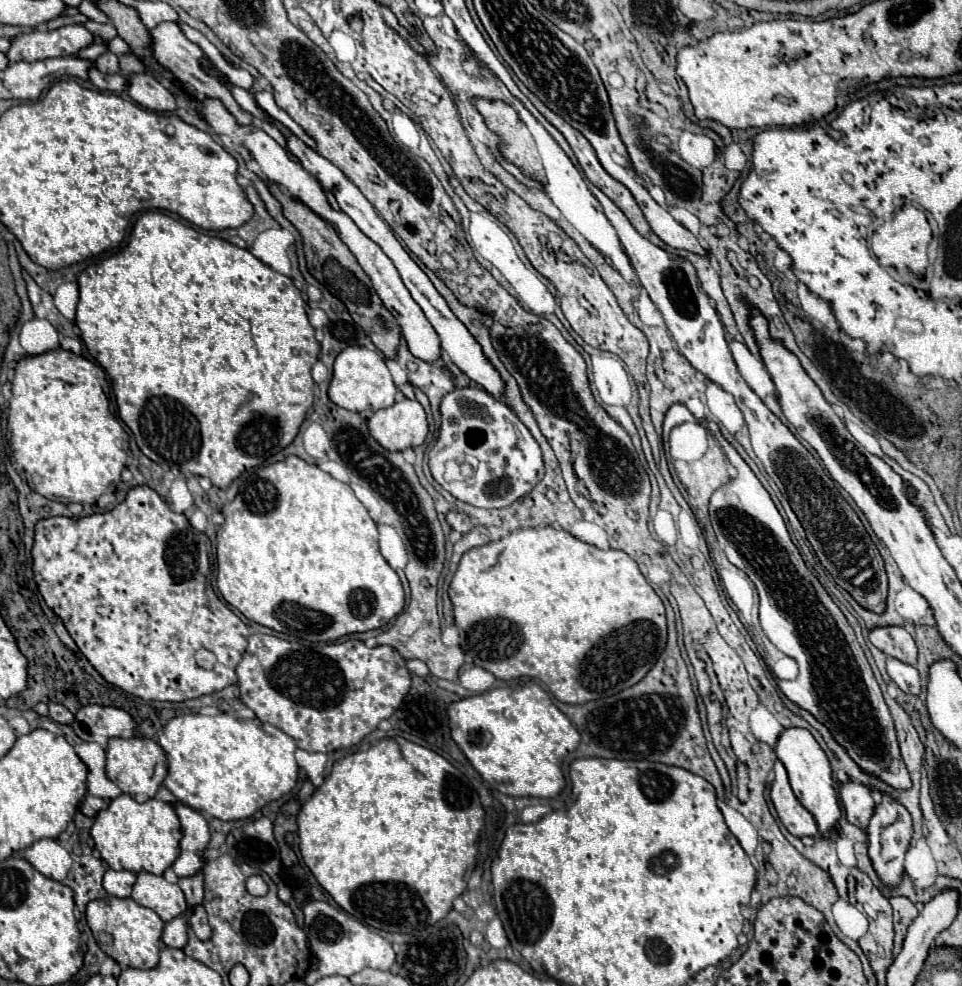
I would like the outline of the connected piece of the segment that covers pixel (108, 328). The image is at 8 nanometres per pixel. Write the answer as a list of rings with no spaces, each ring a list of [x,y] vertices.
[[[148,210],[135,223],[129,245],[117,253],[117,257],[109,257],[81,271],[77,285],[81,297],[75,323],[81,329],[81,339],[89,353],[111,377],[119,417],[133,431],[139,449],[151,461],[159,463],[163,469],[179,469],[183,473],[207,477],[215,487],[227,489],[245,469],[261,465],[267,457],[275,455],[295,439],[309,407],[313,405],[315,381],[311,379],[311,367],[319,357],[319,341],[315,339],[315,329],[307,319],[307,303],[289,277],[273,271],[247,249],[235,247],[225,239],[211,236],[195,227],[187,227],[160,211]]]

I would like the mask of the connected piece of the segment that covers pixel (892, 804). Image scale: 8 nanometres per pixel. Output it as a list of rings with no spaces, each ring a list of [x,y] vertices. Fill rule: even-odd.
[[[883,793],[883,801],[877,803],[875,813],[867,825],[867,835],[869,835],[869,857],[875,865],[877,875],[881,877],[883,883],[895,887],[901,881],[903,857],[905,857],[905,851],[907,851],[911,835],[913,835],[909,811],[901,803],[897,803],[889,793]]]

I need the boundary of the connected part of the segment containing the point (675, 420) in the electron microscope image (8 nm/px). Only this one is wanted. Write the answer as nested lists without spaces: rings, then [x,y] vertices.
[[[673,403],[665,415],[665,421],[663,421],[663,443],[667,443],[667,437],[669,437],[669,431],[679,425],[679,423],[685,423],[685,421],[697,421],[691,411],[683,405],[683,403]]]

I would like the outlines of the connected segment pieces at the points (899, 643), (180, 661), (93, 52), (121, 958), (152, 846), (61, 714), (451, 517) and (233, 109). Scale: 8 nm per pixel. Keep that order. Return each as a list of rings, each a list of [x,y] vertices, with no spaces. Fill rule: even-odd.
[[[885,625],[885,627],[873,627],[869,631],[869,641],[879,647],[885,655],[897,657],[905,663],[915,665],[917,661],[917,647],[911,631],[903,625]]]
[[[139,485],[133,487],[127,497],[111,511],[107,513],[95,513],[89,517],[79,517],[79,519],[71,519],[71,517],[47,517],[45,521],[37,523],[35,529],[35,543],[31,549],[31,557],[33,557],[33,573],[35,573],[35,581],[39,587],[39,593],[43,595],[47,607],[61,617],[63,625],[67,627],[69,635],[73,637],[73,641],[77,643],[79,651],[89,659],[89,663],[101,673],[101,677],[111,683],[121,687],[123,691],[141,697],[143,701],[168,701],[182,702],[189,699],[197,699],[201,695],[207,693],[215,693],[225,689],[227,685],[235,683],[235,667],[239,665],[245,649],[247,649],[247,639],[249,639],[249,627],[237,617],[237,627],[235,625],[225,625],[219,617],[213,615],[213,611],[209,609],[209,601],[205,595],[205,573],[209,573],[209,537],[205,533],[199,533],[193,529],[193,525],[185,519],[185,525],[177,525],[175,523],[175,513],[169,509],[169,505],[159,497],[157,491],[153,491],[147,485]],[[199,649],[207,649],[211,653],[215,653],[215,667],[211,671],[199,667],[199,663],[195,661],[195,651]]]
[[[99,43],[99,45],[89,45],[89,47],[85,47],[85,49],[81,49],[79,53],[77,53],[77,57],[83,57],[83,59],[91,59],[91,61],[95,61],[101,53],[105,53],[107,51],[107,43]]]
[[[109,895],[103,899],[91,901],[87,905],[87,925],[97,945],[101,947],[101,951],[107,953],[111,959],[115,959],[119,965],[153,969],[159,963],[161,933],[165,923],[155,911],[137,905],[133,899],[119,899]]]
[[[119,795],[109,803],[107,809],[97,813],[95,823],[91,827],[91,837],[95,839],[95,849],[101,859],[115,871],[133,871],[133,873],[153,873],[163,875],[163,871],[177,859],[179,855],[179,839],[181,839],[181,823],[177,819],[175,809],[169,803],[149,799],[145,803],[137,803],[129,795]]]
[[[49,703],[49,717],[55,723],[63,723],[63,725],[71,725],[73,723],[73,715],[67,707],[59,705],[59,703]]]
[[[455,509],[447,513],[447,523],[449,523],[457,533],[461,533],[461,535],[465,535],[465,533],[469,533],[469,531],[473,529],[473,521],[469,519],[469,515],[459,513],[459,511],[455,511]]]
[[[159,23],[155,29],[151,29],[151,37],[153,37],[155,59],[165,69],[169,69],[187,87],[193,87],[193,91],[199,97],[221,97],[221,101],[225,101],[225,109],[229,109],[229,113],[233,113],[233,117],[237,117],[237,121],[241,121],[241,125],[253,125],[253,117],[249,117],[249,113],[245,113],[245,109],[241,109],[237,105],[237,101],[233,101],[233,95],[229,93],[229,89],[225,89],[227,75],[221,73],[221,77],[213,77],[213,73],[205,73],[205,69],[201,69],[201,57],[205,57],[205,65],[213,65],[213,69],[217,69],[217,65],[205,55],[205,51],[197,43],[193,43],[185,37],[185,33],[179,29],[177,23]]]

